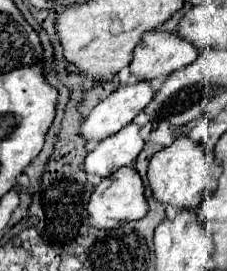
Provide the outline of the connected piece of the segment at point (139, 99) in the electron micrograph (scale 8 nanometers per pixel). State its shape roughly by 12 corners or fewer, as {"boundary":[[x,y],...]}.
{"boundary":[[151,83],[121,85],[81,121],[79,135],[103,141],[151,99]]}

